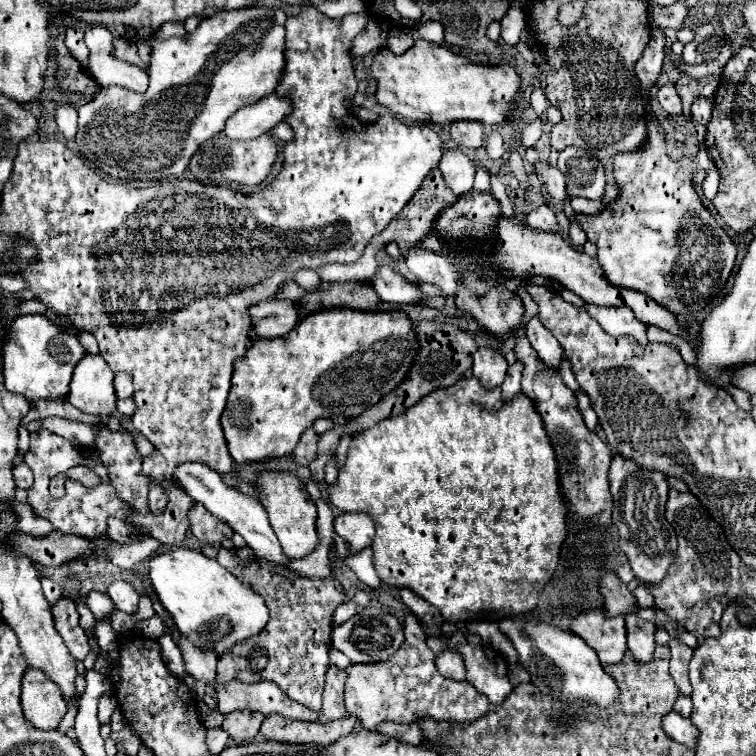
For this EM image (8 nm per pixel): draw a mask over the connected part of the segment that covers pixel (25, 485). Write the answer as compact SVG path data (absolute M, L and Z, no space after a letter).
M26 463L16 465L16 485L18 485L20 489L30 489L30 487L32 487L32 481L34 481L32 469L30 469Z

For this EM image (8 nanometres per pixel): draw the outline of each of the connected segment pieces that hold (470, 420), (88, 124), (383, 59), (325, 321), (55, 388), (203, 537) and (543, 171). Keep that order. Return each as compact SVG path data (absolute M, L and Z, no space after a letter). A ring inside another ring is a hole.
M462 377L456 385L448 389L438 389L424 397L416 407L406 409L404 413L396 417L388 417L380 421L378 425L362 431L360 435L354 435L348 449L348 459L344 469L338 473L338 479L334 485L328 487L330 491L330 503L338 507L340 511L362 511L368 513L374 519L376 525L376 537L372 543L374 549L374 567L382 583L392 587L408 587L428 603L440 609L442 617L446 621L500 621L508 617L518 617L524 613L530 613L546 587L546 583L552 579L560 549L566 539L566 517L568 517L568 505L560 489L560 473L558 473L558 459L554 453L554 447L548 439L548 433L544 431L542 417L524 393L518 393L514 399L503 401L501 388L486 389L482 383L472 377Z
M244 7L204 19L198 29L186 37L166 41L156 35L148 37L148 43L152 45L148 91L124 95L126 91L122 87L102 87L92 101L80 105L78 133L74 139L78 151L110 177L140 181L180 177L194 151L206 139L218 135L224 129L226 119L234 115L236 109L250 105L276 89L280 69L284 69L284 21L286 13L282 9Z
M422 39L402 55L392 53L388 47L378 49L370 75L376 81L376 103L406 123L426 121L442 125L470 119L498 125L506 121L520 87L520 77L506 63L500 63L498 67L474 65L448 47Z
M320 309L304 315L296 329L292 329L292 333L286 337L254 339L246 355L234 361L232 389L228 395L228 405L222 413L224 437L232 459L242 465L286 457L296 449L300 435L312 427L318 417L332 419L336 415L360 415L366 407L384 397L392 385L404 379L416 349L418 345L410 319L402 311L394 309Z
M18 315L10 321L2 343L2 371L4 387L14 393L22 393L36 403L40 399L66 397L72 371L86 349L74 335L66 335L44 315Z
M196 503L192 507L190 517L190 531L196 539L200 539L202 543L210 543L214 547L220 547L220 541L226 537L232 537L234 531L228 523L220 521L218 517L214 517L212 513L208 513L208 509L204 509L204 505Z
M536 161L534 167L536 167L536 173L540 175L540 179L544 181L546 191L548 191L554 199L566 199L566 197L568 197L566 185L564 185L564 175L562 175L556 167L552 167L552 165L546 163L546 161Z

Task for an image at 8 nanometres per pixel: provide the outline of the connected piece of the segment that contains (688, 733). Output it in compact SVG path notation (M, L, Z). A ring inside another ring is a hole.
M674 711L664 717L664 731L668 733L668 737L672 737L674 741L678 741L690 749L696 747L696 739L700 735L698 727L690 719L686 719Z

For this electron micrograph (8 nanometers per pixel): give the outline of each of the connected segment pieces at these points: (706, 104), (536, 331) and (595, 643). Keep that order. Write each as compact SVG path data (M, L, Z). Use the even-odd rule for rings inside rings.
M696 97L696 101L692 103L692 117L698 121L698 123L702 123L702 125L706 125L708 121L710 121L710 115L712 115L712 99L708 99L708 97Z
M534 315L528 321L526 335L528 335L530 345L534 347L534 351L538 353L538 357L542 361L546 361L552 367L558 367L560 365L560 361L564 357L564 351L560 349L560 343L556 341L556 337L542 325L542 321L540 321L538 315Z
M592 609L578 615L570 629L596 651L601 663L614 665L624 657L626 627L622 615L606 617L604 609Z

